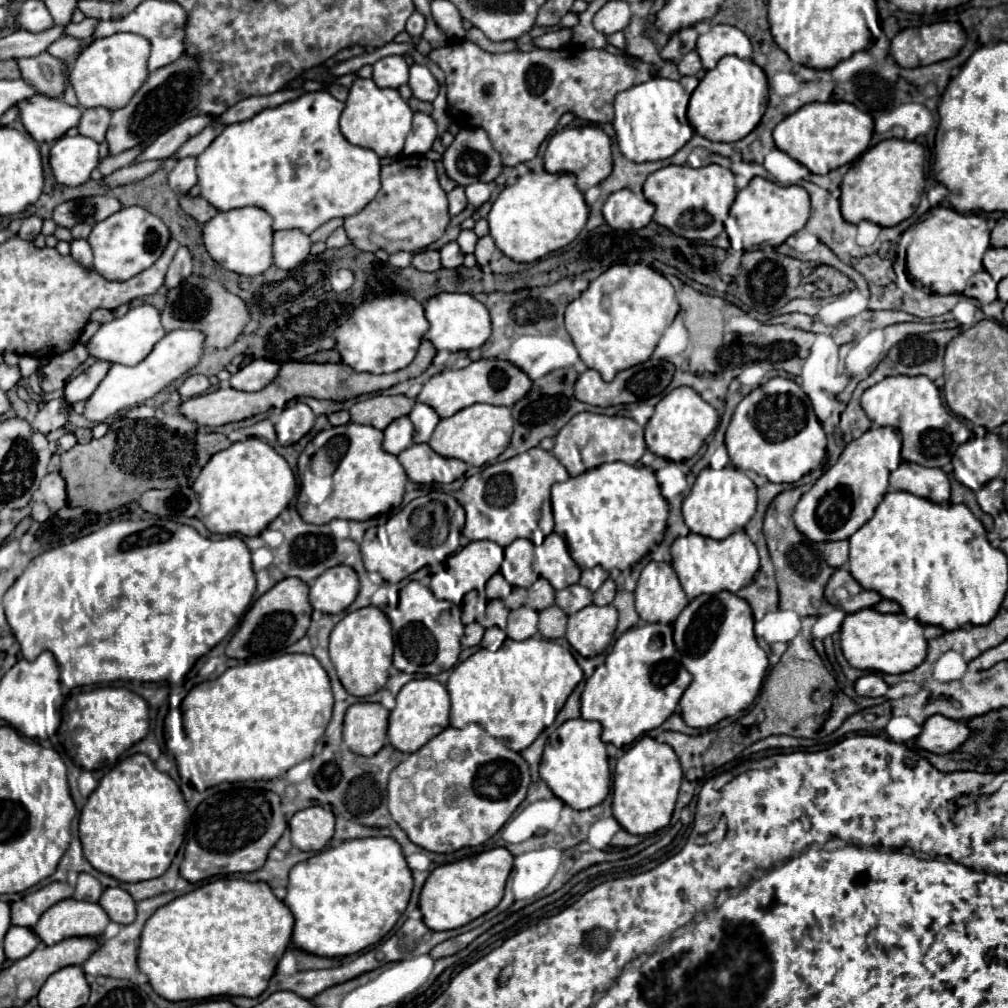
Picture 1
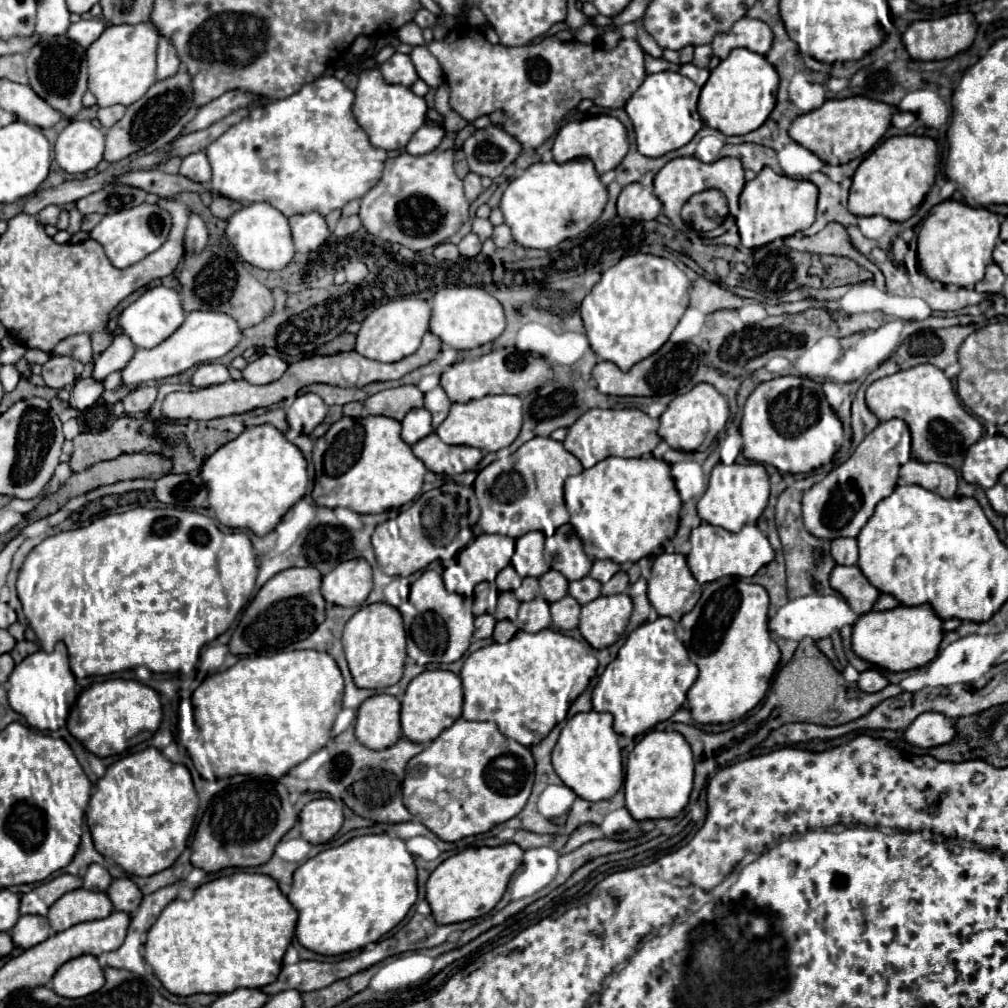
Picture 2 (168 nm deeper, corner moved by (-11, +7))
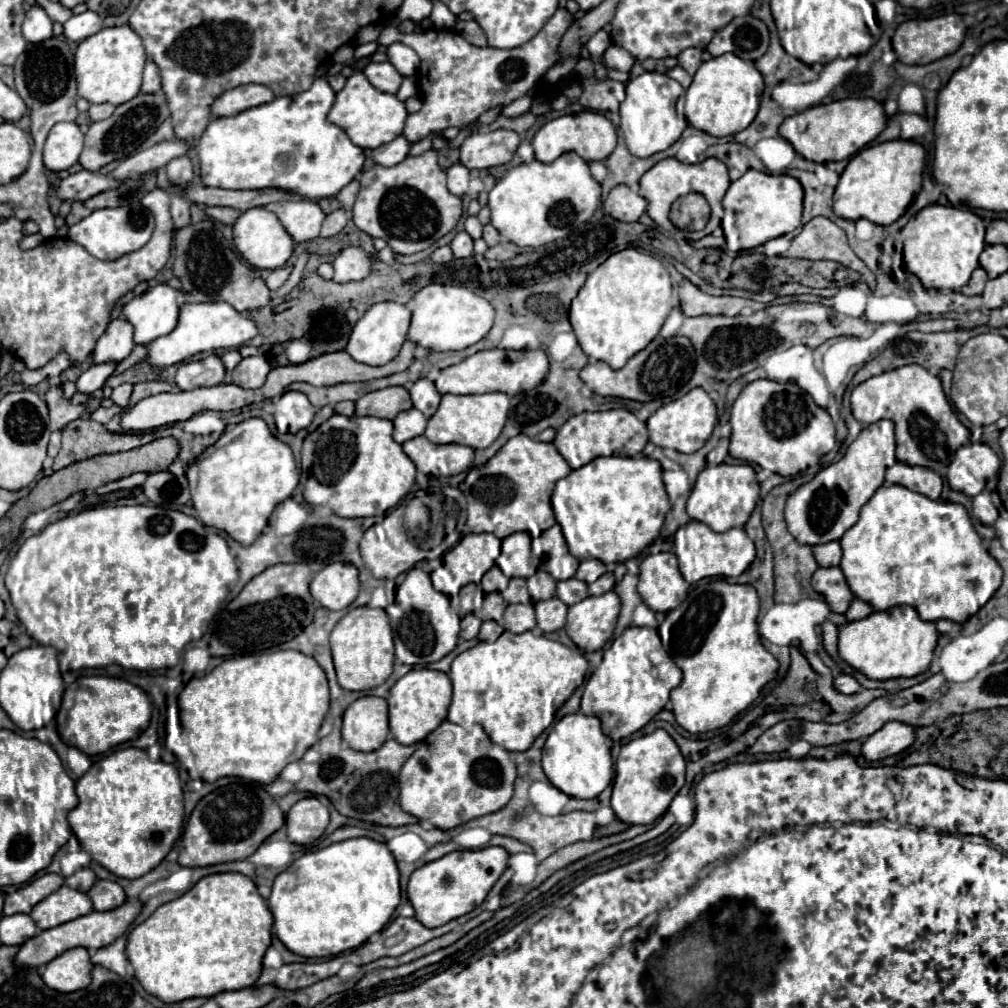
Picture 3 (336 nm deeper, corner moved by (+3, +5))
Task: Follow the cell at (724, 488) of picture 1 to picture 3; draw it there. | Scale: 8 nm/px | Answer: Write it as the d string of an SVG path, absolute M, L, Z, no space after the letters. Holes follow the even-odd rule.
M720 463L716 467L706 467L692 489L692 495L688 497L686 511L694 521L706 523L712 531L724 533L732 527L744 527L748 517L752 515L752 509L756 507L760 499L760 487L756 481L756 473L750 465L728 465Z

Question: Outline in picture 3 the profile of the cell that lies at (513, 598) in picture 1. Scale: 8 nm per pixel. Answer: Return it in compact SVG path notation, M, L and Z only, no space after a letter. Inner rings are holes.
M510 579L508 589L502 593L506 603L532 603L532 597L526 587L526 579Z

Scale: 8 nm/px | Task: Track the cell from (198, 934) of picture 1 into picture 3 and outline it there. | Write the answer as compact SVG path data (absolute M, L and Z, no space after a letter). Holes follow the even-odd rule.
M218 873L202 877L182 897L160 905L144 923L128 935L128 961L140 985L164 1003L178 1003L192 997L214 997L222 991L252 987L262 973L262 957L272 939L272 913L266 899L260 897L250 877L242 873Z

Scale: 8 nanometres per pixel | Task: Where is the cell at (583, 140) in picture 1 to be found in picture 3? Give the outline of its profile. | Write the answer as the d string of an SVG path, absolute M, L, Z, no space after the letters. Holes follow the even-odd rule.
M580 111L576 115L562 115L548 123L544 123L538 133L532 139L532 149L536 153L536 159L542 163L552 163L562 153L576 151L584 161L602 161L606 159L616 147L616 129L610 119L606 119L602 113L596 111Z

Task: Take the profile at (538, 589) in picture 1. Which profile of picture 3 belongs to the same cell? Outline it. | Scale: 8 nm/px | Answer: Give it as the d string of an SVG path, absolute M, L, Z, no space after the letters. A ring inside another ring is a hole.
M536 571L530 579L528 579L528 591L532 595L532 601L542 601L542 599L550 599L556 593L556 581L544 573L544 571Z

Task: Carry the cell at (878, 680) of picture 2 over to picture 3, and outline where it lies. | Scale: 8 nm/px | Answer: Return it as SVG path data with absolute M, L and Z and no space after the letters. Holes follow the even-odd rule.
M838 675L838 677L834 677L834 689L838 689L844 695L852 695L860 689L860 685L852 675Z

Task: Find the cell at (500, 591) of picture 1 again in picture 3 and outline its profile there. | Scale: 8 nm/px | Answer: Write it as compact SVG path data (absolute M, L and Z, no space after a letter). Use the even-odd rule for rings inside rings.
M496 565L482 577L482 589L484 593L492 593L492 591L500 591L502 593L508 587L508 584L508 577L504 577L504 573Z

